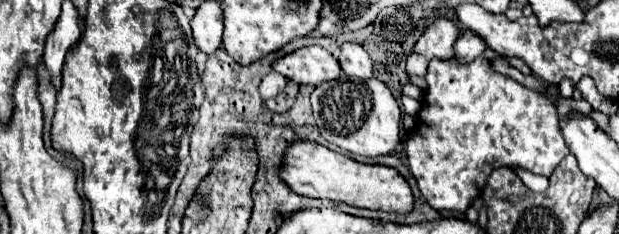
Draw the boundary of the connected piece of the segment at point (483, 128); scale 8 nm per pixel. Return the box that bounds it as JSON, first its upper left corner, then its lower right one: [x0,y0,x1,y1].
[405,57,569,211]

